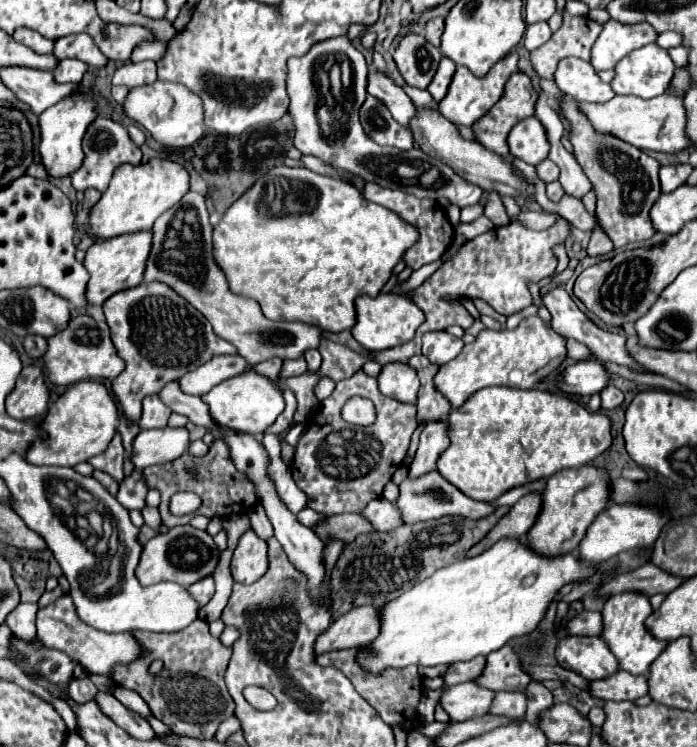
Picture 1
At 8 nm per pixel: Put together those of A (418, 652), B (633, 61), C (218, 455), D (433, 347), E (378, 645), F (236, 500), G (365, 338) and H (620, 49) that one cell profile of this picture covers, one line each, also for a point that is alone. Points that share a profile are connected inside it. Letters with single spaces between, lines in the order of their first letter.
A E
B
C F
D
G
H

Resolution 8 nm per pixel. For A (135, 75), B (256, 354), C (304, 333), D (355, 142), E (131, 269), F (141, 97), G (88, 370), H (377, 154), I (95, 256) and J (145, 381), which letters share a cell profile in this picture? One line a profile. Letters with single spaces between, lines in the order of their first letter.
A
B C
D H
E I
F
G
J

